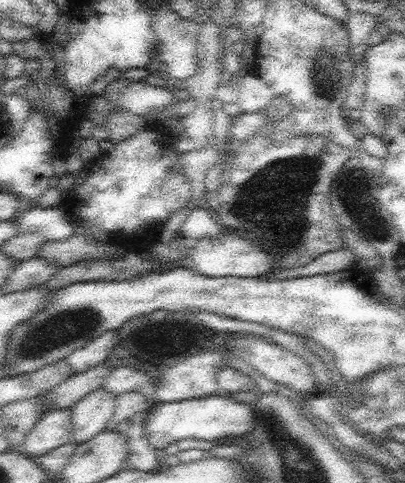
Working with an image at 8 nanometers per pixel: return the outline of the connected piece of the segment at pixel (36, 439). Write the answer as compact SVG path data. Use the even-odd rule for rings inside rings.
M68 407L44 413L44 417L40 417L40 421L36 421L36 425L24 437L20 449L30 459L38 459L44 453L68 443L72 439L70 421L72 421L72 409Z

